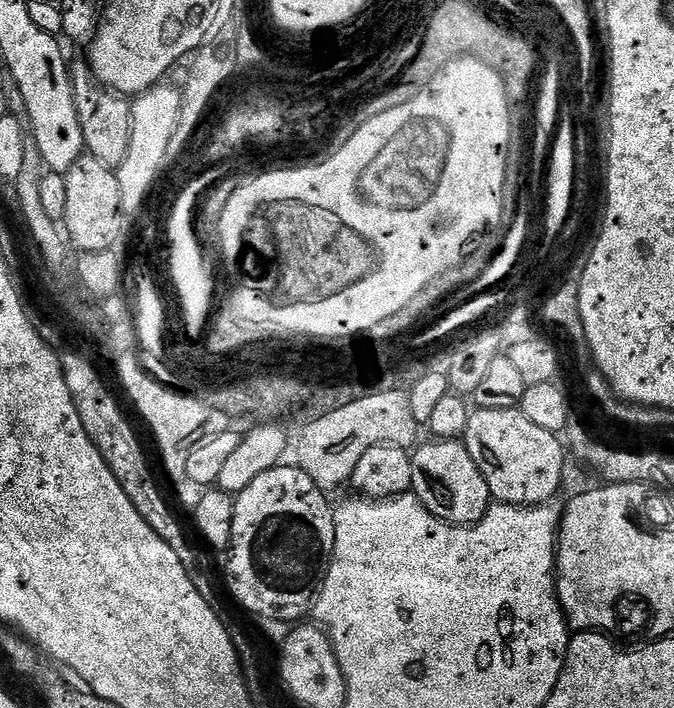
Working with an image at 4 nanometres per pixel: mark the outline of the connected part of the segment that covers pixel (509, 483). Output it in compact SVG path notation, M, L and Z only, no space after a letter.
M519 407L506 410L476 408L462 439L470 450L470 458L474 458L478 470L482 470L482 478L486 478L486 486L490 486L490 494L497 504L549 503L564 480L566 448L561 437L530 422Z

